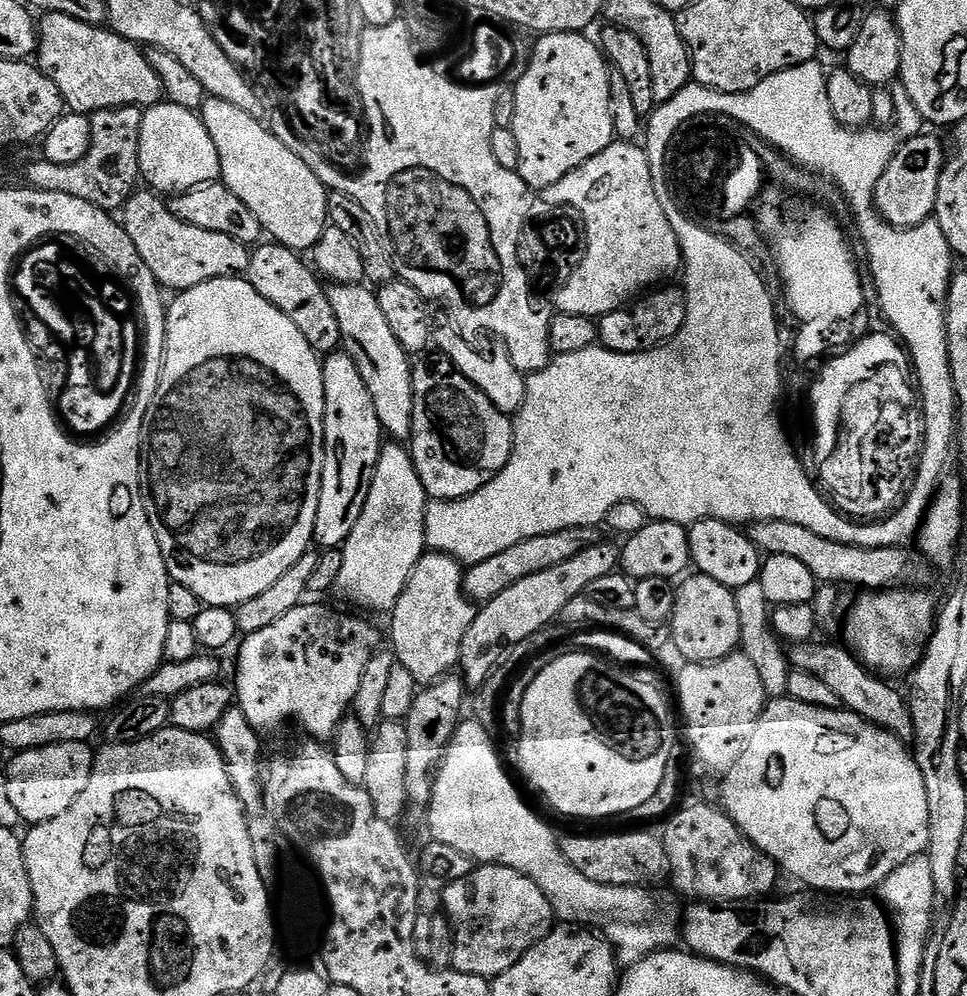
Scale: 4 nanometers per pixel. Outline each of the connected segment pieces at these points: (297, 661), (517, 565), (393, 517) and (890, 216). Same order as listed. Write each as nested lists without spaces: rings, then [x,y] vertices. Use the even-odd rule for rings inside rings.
[[[302,602],[290,614],[282,614],[278,622],[270,622],[254,634],[239,641],[240,653],[236,656],[236,684],[234,700],[246,714],[246,722],[261,734],[271,728],[280,728],[287,720],[296,719],[298,727],[309,737],[324,742],[335,737],[340,721],[349,715],[354,694],[358,694],[358,682],[362,682],[362,670],[366,662],[381,647],[380,632],[368,620],[360,616],[347,616],[336,608],[324,604]]]
[[[567,528],[554,534],[542,534],[538,538],[526,538],[510,550],[502,550],[502,554],[494,554],[494,558],[486,558],[486,562],[471,565],[464,573],[464,592],[468,599],[477,606],[490,603],[506,586],[514,586],[514,582],[522,582],[522,578],[530,578],[530,574],[538,574],[542,570],[550,570],[550,566],[558,566],[566,562],[574,554],[586,550],[597,543],[596,528]]]
[[[400,442],[385,443],[381,447],[378,466],[370,482],[366,506],[362,506],[362,514],[358,522],[354,522],[354,530],[350,530],[350,538],[342,546],[342,574],[338,574],[335,591],[341,592],[350,603],[357,604],[360,608],[369,608],[372,612],[384,614],[391,613],[414,566],[426,551],[424,512],[429,503],[430,497],[418,478],[411,451]]]
[[[921,132],[907,137],[890,160],[875,187],[876,211],[895,228],[916,228],[929,219],[936,210],[938,182],[946,163],[946,148],[934,136]]]

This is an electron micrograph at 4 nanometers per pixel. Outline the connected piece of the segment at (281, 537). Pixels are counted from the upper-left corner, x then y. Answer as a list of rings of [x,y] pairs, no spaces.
[[[214,278],[188,288],[175,299],[166,308],[164,361],[154,398],[144,416],[146,448],[152,451],[146,456],[146,507],[150,526],[154,526],[154,538],[158,538],[158,546],[166,562],[169,581],[176,586],[181,584],[190,595],[201,600],[201,605],[235,610],[250,602],[250,598],[258,598],[262,590],[270,590],[270,586],[274,586],[274,582],[278,582],[278,578],[282,578],[282,574],[286,574],[286,570],[290,570],[290,566],[294,566],[294,562],[313,547],[314,518],[318,514],[324,461],[324,365],[310,342],[302,338],[302,330],[298,330],[298,326],[294,326],[278,306],[266,302],[247,278]]]

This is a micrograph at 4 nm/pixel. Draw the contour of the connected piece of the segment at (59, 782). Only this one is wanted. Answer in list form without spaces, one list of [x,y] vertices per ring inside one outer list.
[[[62,742],[17,752],[11,757],[6,773],[10,802],[14,802],[14,810],[18,810],[25,825],[41,824],[57,817],[76,801],[82,790],[86,790],[94,763],[93,749],[88,747],[85,742]]]

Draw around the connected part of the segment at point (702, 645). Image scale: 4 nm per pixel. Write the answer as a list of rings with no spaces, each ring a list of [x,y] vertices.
[[[699,574],[689,575],[684,582],[676,588],[670,621],[671,643],[676,644],[685,661],[694,664],[711,664],[735,653],[741,647],[735,591],[722,586],[722,582],[714,582],[714,578]]]

